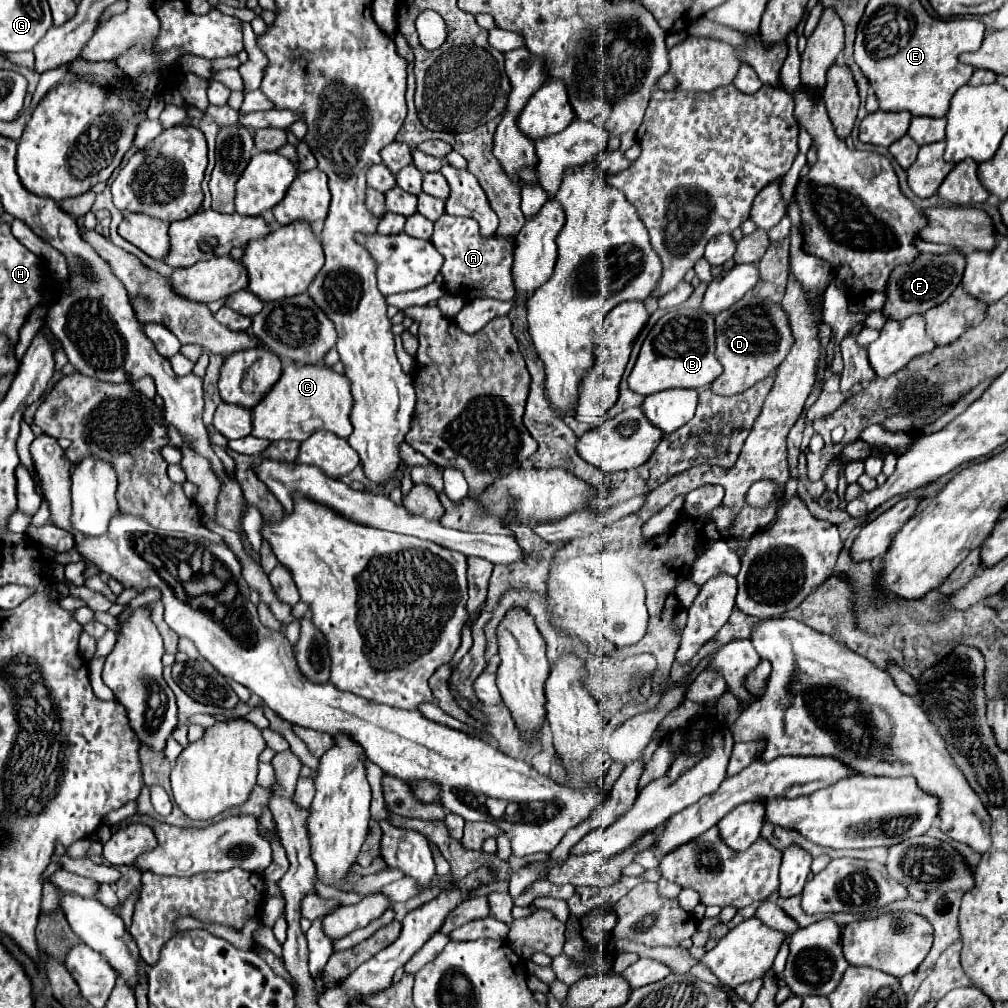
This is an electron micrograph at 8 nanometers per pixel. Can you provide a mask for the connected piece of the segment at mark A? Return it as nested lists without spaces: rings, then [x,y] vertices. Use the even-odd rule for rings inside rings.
[[[444,214],[434,224],[432,244],[444,256],[444,264],[440,274],[444,276],[444,290],[450,296],[458,296],[464,302],[476,298],[496,298],[496,300],[512,300],[512,256],[514,256],[514,238],[492,236],[482,238],[478,230],[478,222],[472,218],[450,216]]]

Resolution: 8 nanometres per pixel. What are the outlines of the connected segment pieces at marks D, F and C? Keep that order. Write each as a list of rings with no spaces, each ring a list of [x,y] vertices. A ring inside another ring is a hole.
[[[746,294],[716,316],[716,358],[724,366],[724,372],[712,382],[712,390],[720,396],[734,396],[748,390],[758,380],[772,374],[790,348],[792,330],[782,306],[770,298]]]
[[[952,250],[946,254],[918,254],[910,264],[896,266],[884,290],[886,294],[886,304],[882,308],[884,316],[890,320],[904,320],[912,314],[924,314],[932,306],[942,304],[960,284],[964,264],[966,264],[966,254],[960,250]]]
[[[286,364],[280,382],[272,388],[272,394],[254,408],[254,430],[256,438],[266,440],[306,440],[318,430],[330,430],[340,438],[352,434],[350,424],[352,394],[350,382],[344,374],[334,372],[320,364]]]

